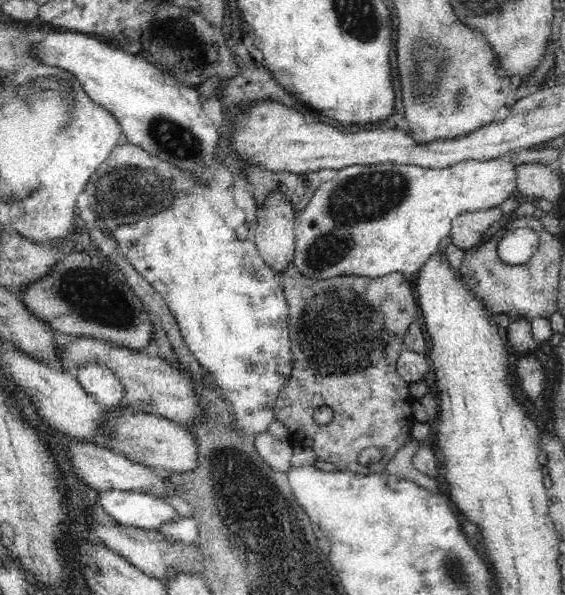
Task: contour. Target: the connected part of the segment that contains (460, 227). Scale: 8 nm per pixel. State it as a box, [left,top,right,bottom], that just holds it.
[450,206,501,252]

